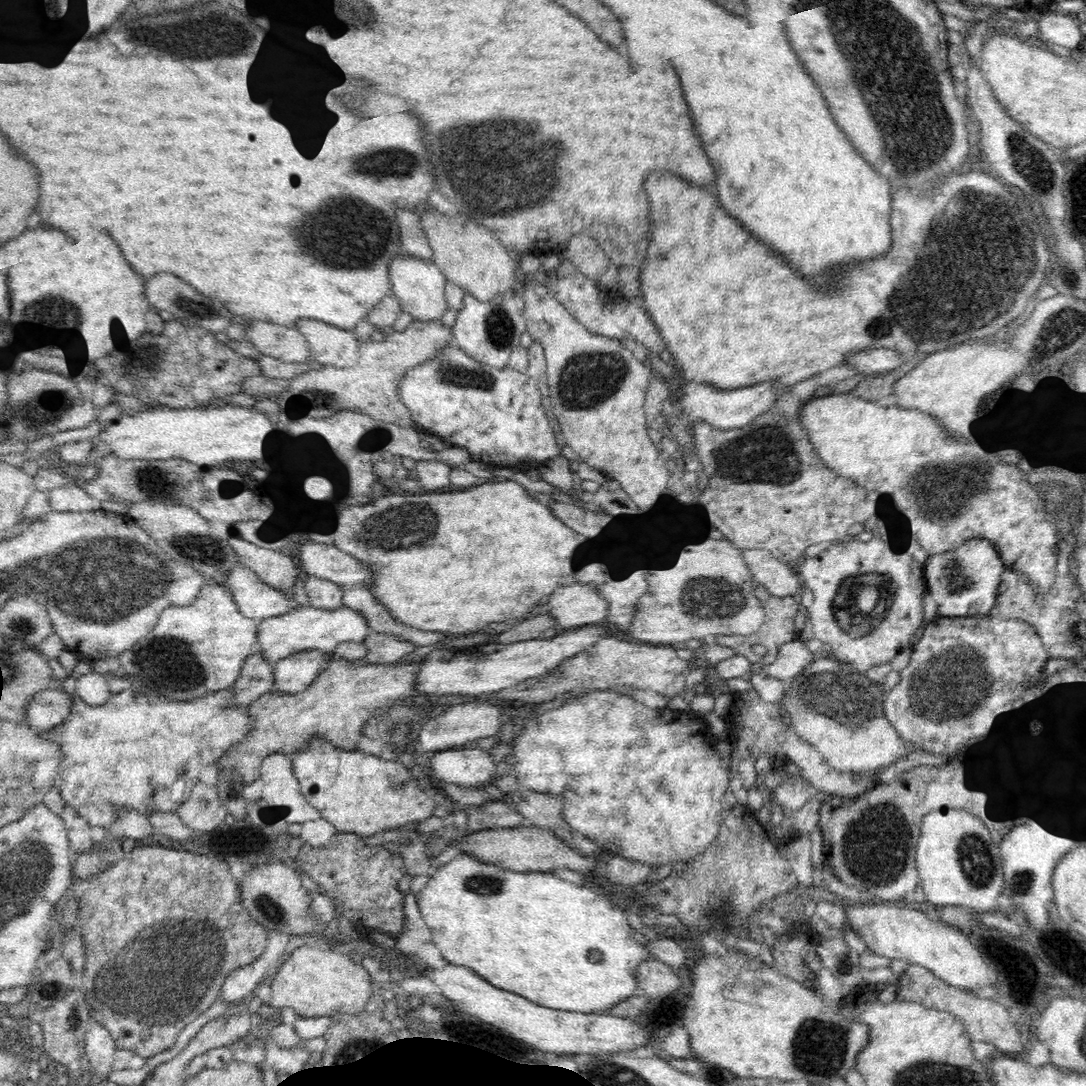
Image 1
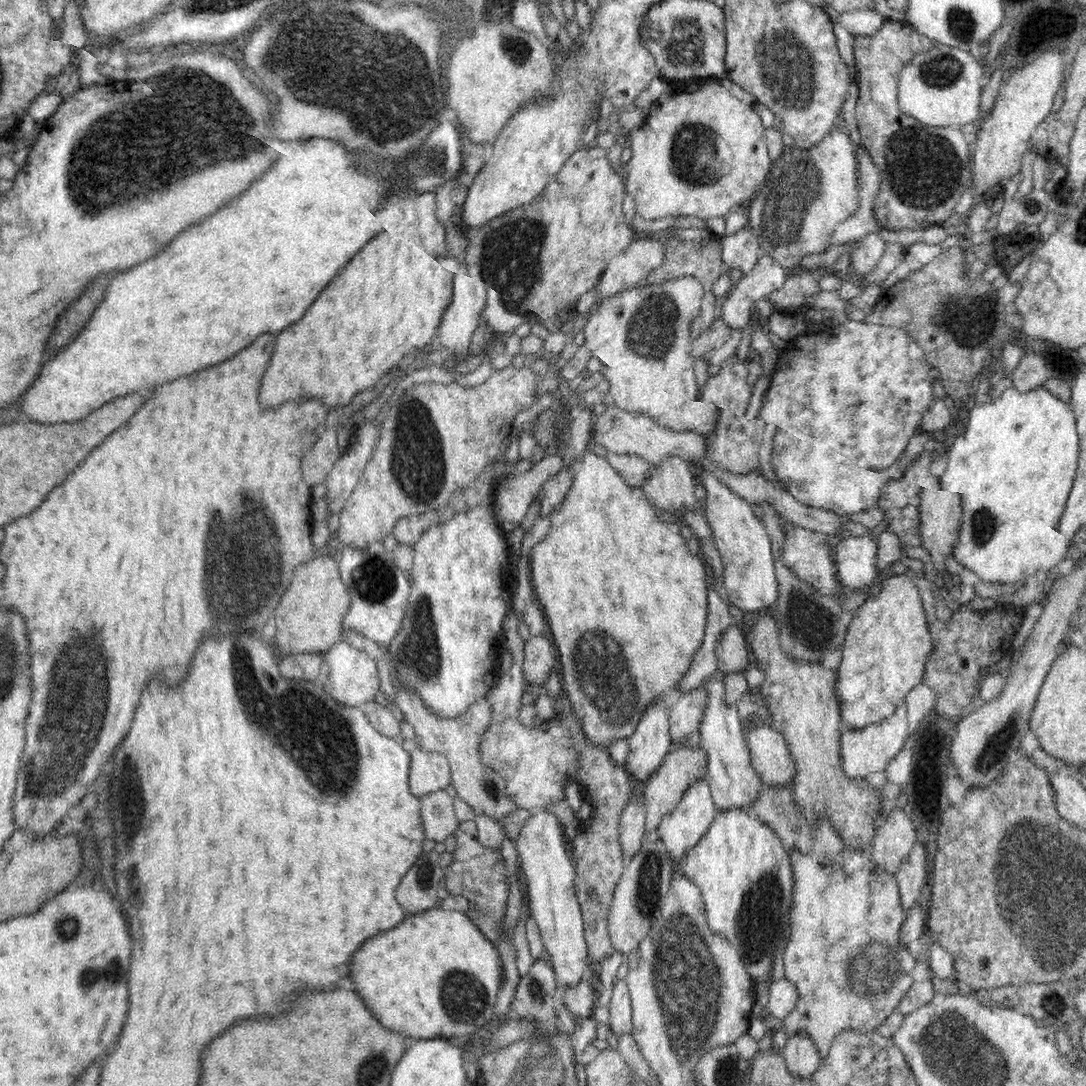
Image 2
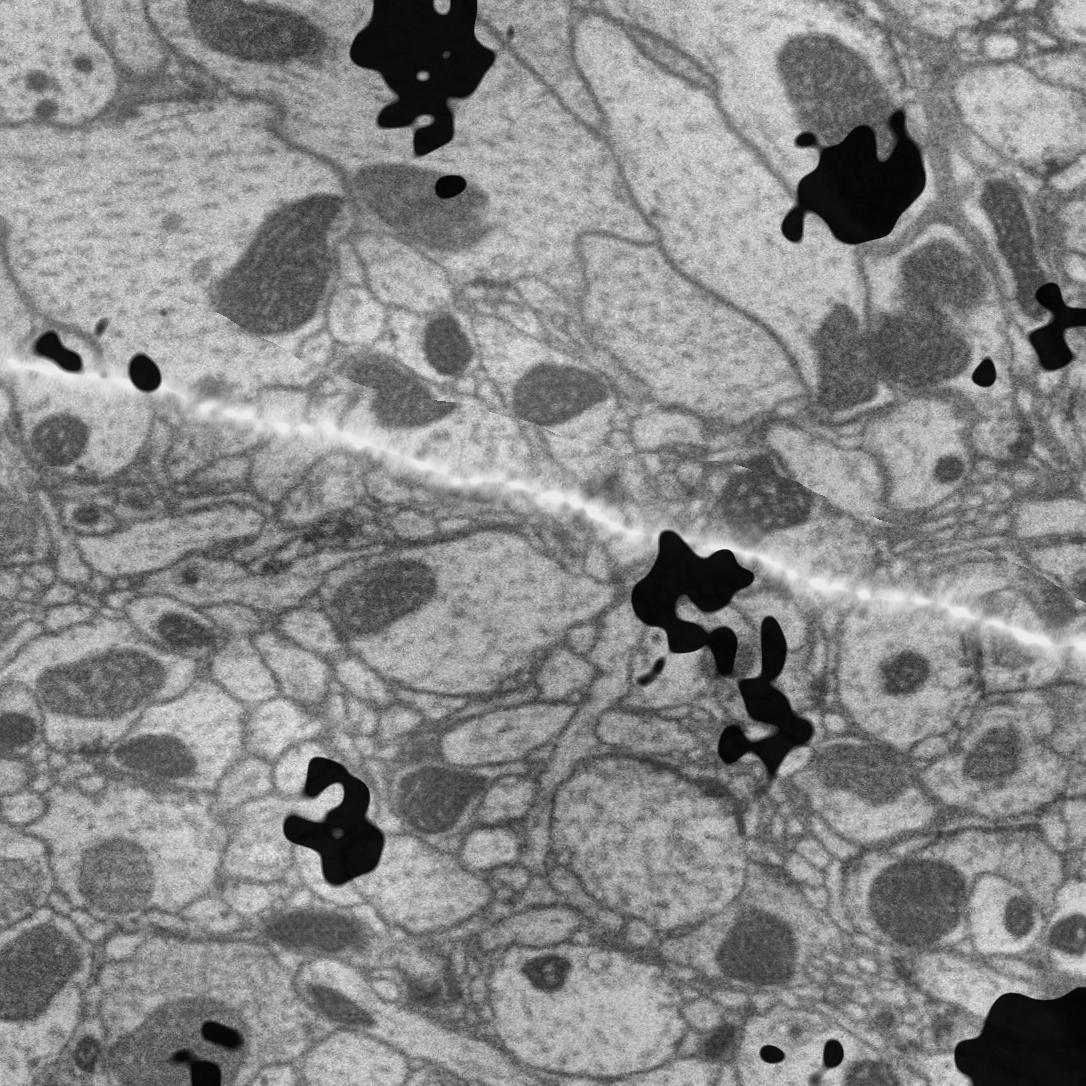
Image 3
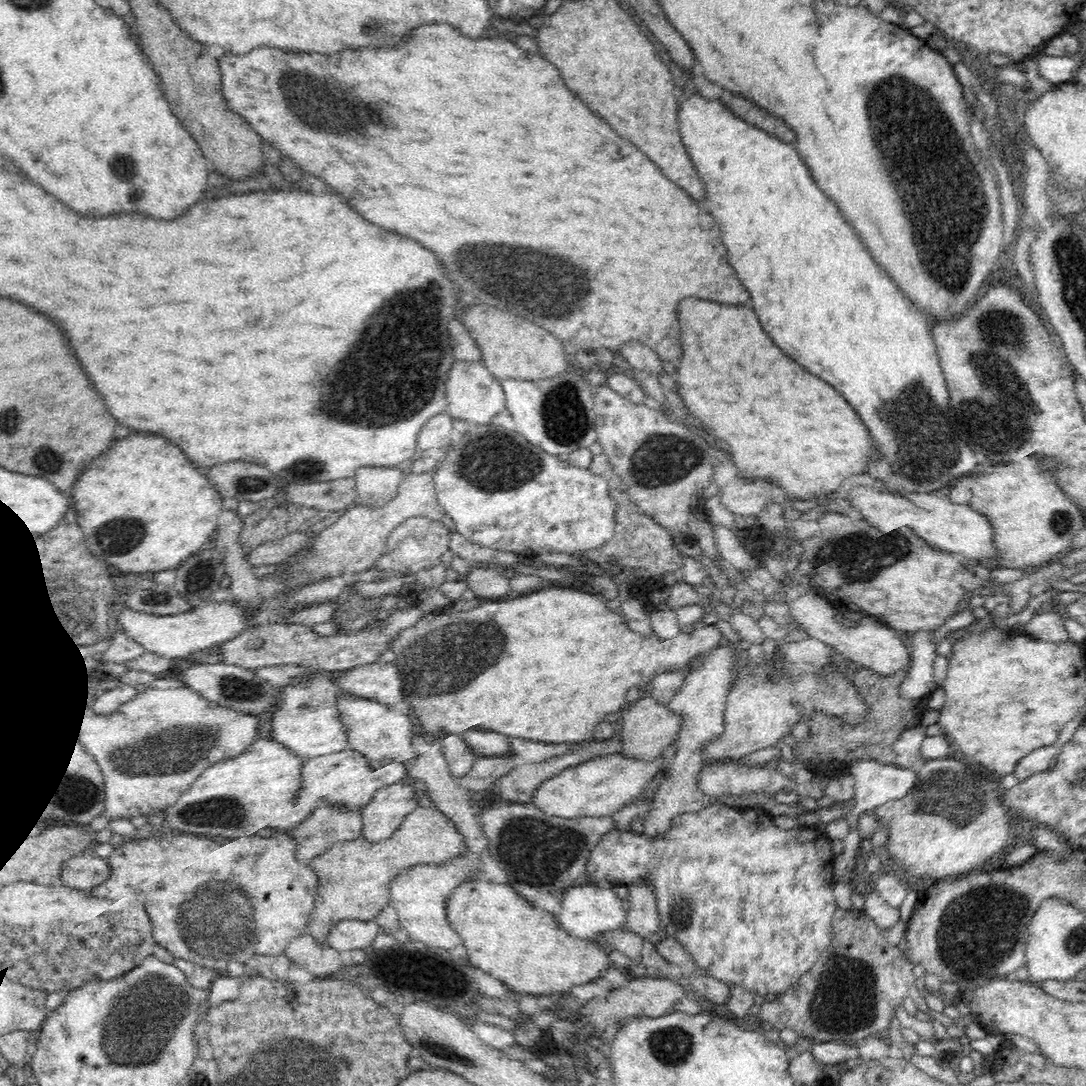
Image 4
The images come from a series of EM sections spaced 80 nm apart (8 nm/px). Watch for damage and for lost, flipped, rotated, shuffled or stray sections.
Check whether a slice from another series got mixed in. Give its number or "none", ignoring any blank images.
none

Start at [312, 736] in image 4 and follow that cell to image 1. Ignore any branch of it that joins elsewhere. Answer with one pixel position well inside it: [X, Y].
[255, 600]

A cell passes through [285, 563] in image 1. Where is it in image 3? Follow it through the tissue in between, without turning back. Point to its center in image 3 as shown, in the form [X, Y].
[304, 676]

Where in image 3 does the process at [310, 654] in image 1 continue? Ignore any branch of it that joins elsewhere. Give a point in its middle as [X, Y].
[297, 767]

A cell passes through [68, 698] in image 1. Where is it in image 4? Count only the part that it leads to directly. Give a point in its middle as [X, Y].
[84, 872]

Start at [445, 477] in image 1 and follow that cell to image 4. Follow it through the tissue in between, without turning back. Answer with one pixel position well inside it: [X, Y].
[487, 582]

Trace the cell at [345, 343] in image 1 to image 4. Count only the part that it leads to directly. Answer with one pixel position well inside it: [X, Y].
[377, 485]

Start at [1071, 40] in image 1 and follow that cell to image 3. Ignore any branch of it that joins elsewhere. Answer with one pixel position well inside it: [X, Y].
[999, 45]

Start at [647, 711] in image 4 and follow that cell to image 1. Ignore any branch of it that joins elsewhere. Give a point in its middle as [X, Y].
[577, 605]

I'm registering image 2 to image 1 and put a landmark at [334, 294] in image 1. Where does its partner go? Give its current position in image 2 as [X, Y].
[376, 757]

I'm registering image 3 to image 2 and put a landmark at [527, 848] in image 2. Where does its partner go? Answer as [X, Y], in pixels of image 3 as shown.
[227, 507]

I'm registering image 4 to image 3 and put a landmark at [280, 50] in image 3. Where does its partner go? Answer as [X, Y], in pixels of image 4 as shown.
[375, 132]

